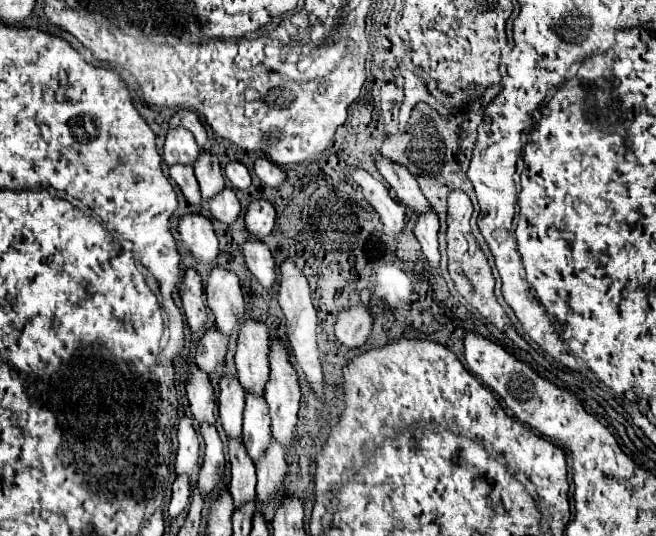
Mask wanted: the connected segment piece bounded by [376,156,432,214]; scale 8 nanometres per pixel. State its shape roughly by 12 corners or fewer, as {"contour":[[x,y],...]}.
{"contour":[[376,158],[378,170],[404,206],[432,210],[404,166]]}

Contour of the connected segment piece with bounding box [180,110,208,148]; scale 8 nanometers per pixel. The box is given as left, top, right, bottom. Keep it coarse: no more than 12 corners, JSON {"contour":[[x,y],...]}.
{"contour":[[180,110],[180,126],[194,134],[204,148],[208,134],[200,118],[190,110]]}

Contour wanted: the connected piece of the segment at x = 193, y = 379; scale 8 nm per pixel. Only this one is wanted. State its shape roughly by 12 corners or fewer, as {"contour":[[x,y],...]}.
{"contour":[[190,368],[186,394],[198,424],[216,422],[216,398],[206,372]]}

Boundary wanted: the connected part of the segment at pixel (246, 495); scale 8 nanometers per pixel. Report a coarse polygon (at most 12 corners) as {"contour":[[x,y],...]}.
{"contour":[[230,442],[230,494],[240,508],[256,500],[256,474],[240,442]]}

